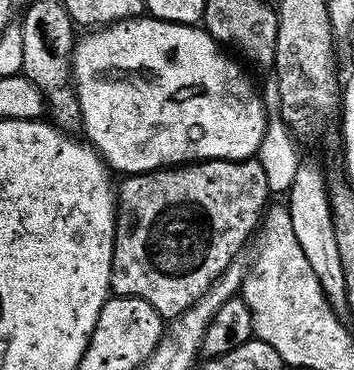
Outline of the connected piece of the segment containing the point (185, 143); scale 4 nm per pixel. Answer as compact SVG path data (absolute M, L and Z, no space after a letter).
M139 17L111 23L99 29L89 30L84 35L81 34L76 40L76 48L72 51L72 81L84 114L82 131L83 134L88 134L85 135L87 142L95 147L101 159L113 172L124 171L125 176L140 175L143 171L159 171L166 167L187 165L205 159L253 158L262 145L263 135L266 133L268 111L265 110L261 92L257 88L256 91L252 88L251 81L244 76L243 69L235 61L237 62L223 46L218 45L215 39L211 39L200 25L187 27L181 23L167 23L161 19Z

